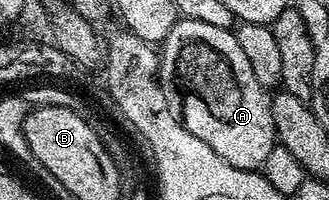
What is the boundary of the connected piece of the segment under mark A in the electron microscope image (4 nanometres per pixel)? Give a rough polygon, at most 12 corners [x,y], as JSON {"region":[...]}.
{"region":[[180,18],[159,83],[183,127],[259,170],[272,95],[231,30]]}

